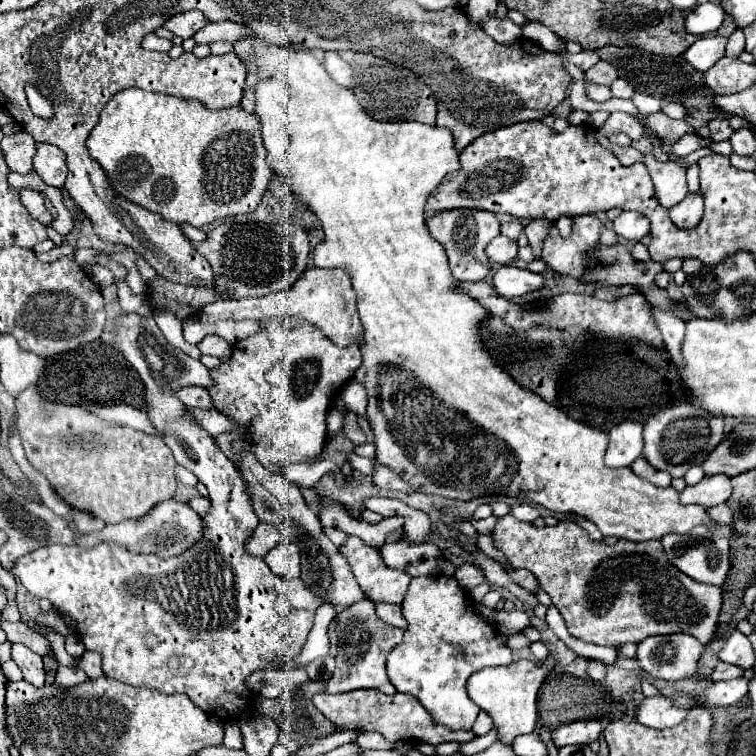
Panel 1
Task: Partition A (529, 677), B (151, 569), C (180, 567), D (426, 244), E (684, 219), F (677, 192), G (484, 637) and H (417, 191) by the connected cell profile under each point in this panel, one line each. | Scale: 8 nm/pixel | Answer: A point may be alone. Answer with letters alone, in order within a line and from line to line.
A
B C
D H
E
F
G

